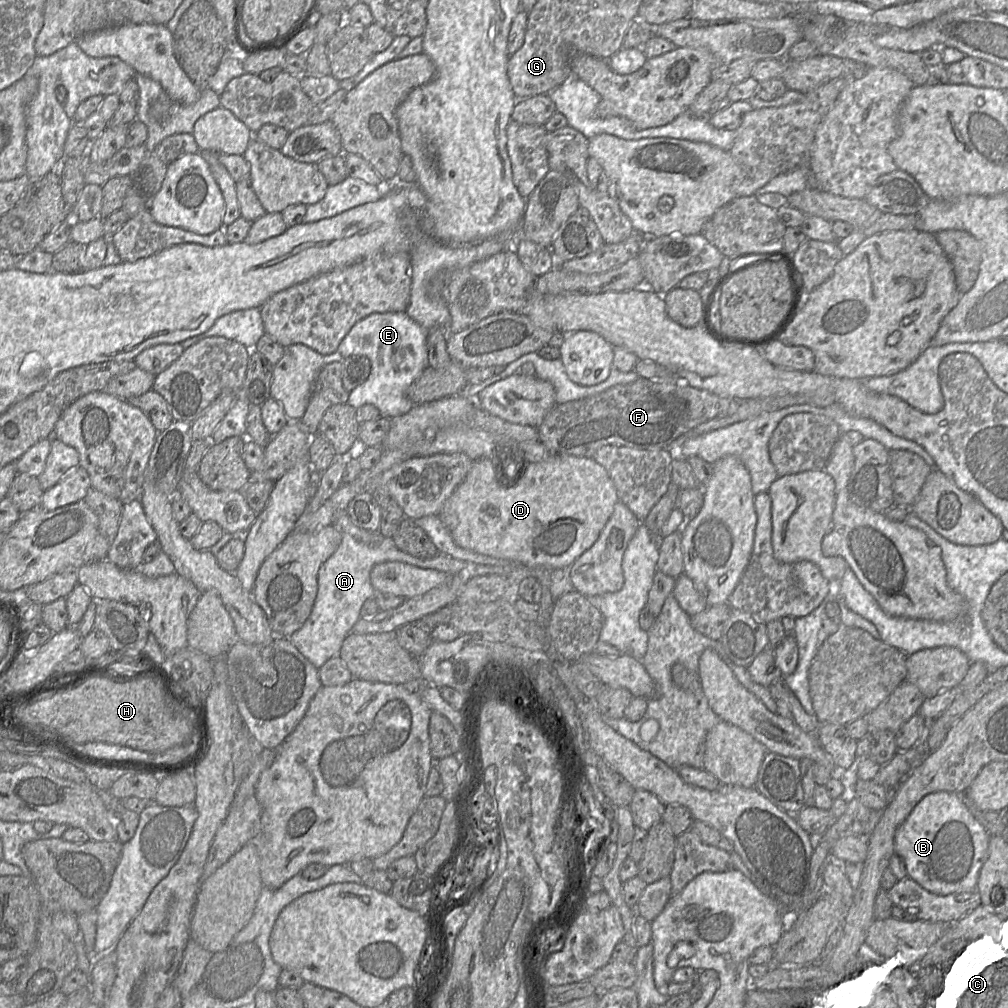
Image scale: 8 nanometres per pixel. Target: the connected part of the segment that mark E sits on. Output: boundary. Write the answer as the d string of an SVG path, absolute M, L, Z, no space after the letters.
M405 312L372 313L358 321L343 338L337 351L344 358L366 356L371 362L367 380L349 393L348 404L358 409L364 404L378 408L381 417L406 414L415 405L407 396L407 388L428 367L428 330Z

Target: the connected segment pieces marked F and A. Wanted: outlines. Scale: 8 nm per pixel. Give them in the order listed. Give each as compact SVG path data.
M639 377L629 384L619 384L596 395L556 404L537 427L539 441L551 455L575 455L593 458L599 448L606 445L624 446L635 449L668 449L672 441L694 427L719 416L732 413L737 401L720 397L706 390L694 388L676 381L653 382Z
M342 533L339 547L318 571L318 592L310 616L299 630L288 637L299 652L317 669L339 654L344 639L360 619L363 603L376 595L370 580L372 568L376 564L392 561L416 567L418 562L421 562L402 554L392 538L382 537L378 546L370 546L357 541L347 533Z

